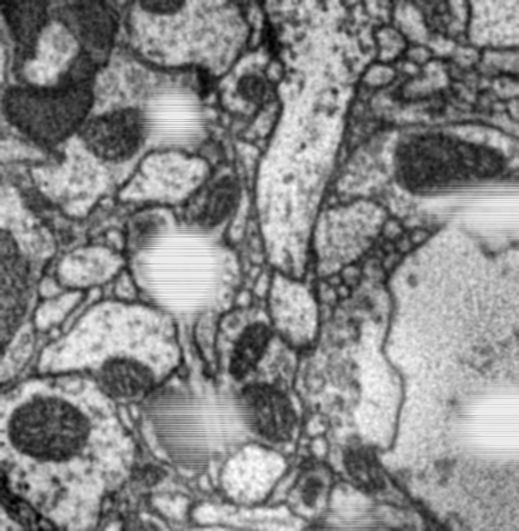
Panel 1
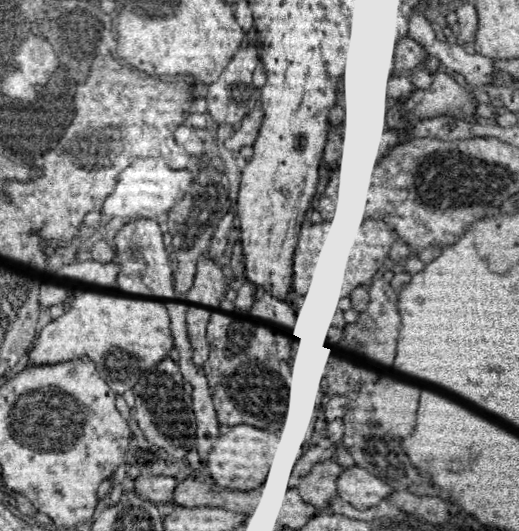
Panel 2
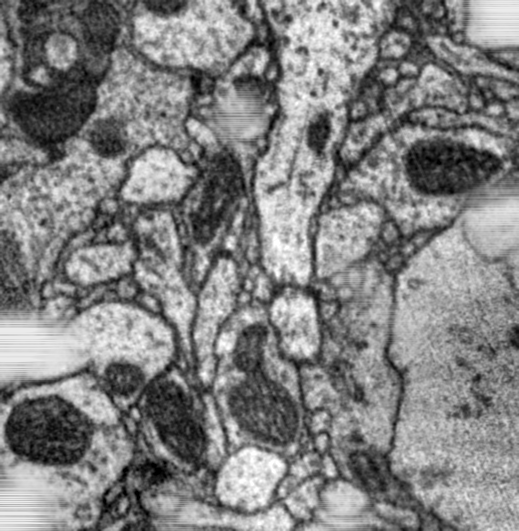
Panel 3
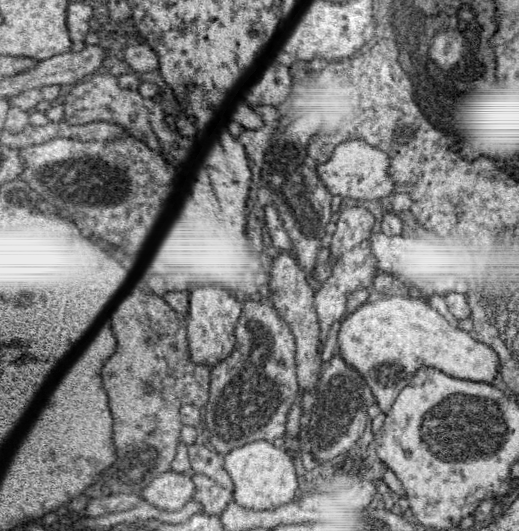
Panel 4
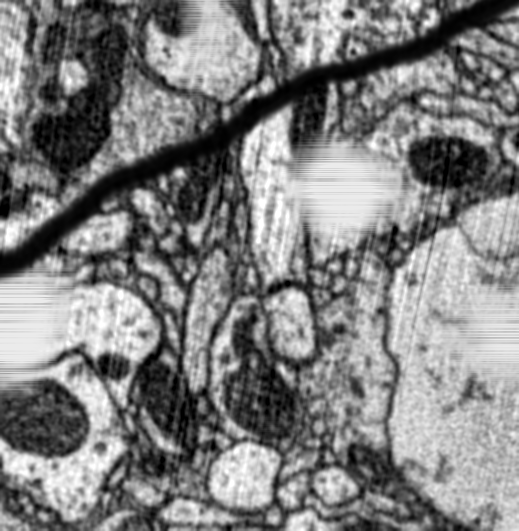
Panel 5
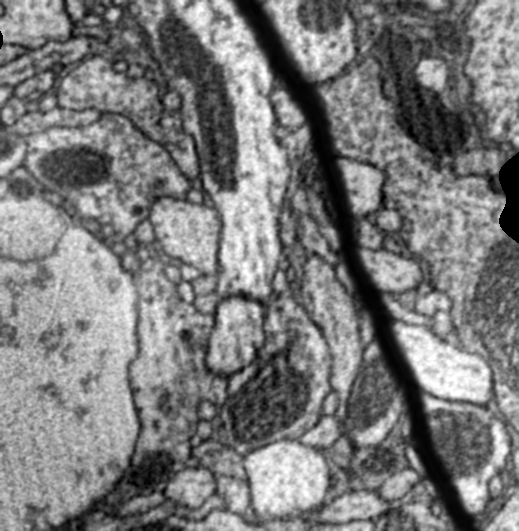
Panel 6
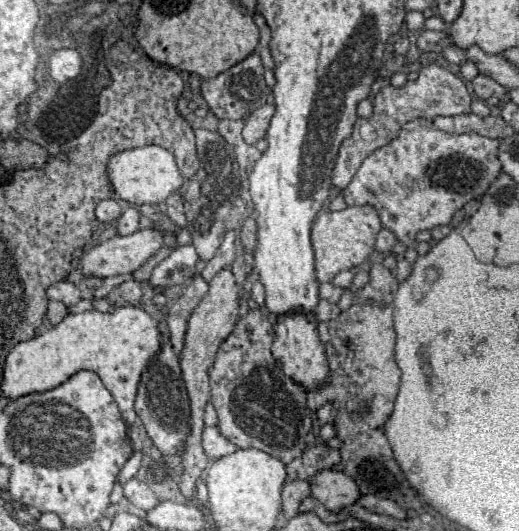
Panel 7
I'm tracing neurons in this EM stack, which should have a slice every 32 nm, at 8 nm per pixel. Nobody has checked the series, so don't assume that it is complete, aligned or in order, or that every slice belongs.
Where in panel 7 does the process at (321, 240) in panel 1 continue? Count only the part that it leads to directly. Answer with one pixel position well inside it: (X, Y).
(342, 240)

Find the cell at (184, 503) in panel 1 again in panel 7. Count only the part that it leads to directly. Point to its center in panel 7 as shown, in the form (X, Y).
(144, 499)

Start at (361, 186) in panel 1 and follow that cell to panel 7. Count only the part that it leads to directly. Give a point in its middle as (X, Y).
(417, 183)

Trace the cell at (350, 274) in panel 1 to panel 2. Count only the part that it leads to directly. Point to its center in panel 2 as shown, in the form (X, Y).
(361, 299)

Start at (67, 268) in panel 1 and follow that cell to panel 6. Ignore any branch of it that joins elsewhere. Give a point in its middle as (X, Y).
(379, 270)

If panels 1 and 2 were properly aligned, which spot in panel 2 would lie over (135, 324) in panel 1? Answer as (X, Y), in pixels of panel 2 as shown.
(132, 309)

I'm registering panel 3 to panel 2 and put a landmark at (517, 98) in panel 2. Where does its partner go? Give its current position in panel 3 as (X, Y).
(506, 87)

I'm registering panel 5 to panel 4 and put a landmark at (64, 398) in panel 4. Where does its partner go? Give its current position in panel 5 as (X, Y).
(431, 404)

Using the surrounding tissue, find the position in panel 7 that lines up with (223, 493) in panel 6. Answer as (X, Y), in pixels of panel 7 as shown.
(305, 498)

